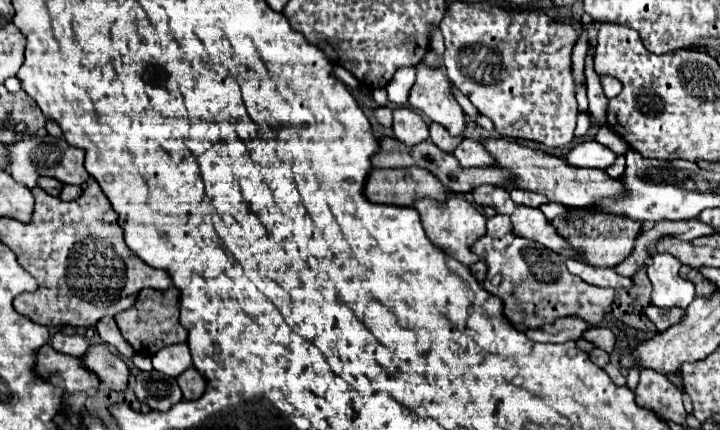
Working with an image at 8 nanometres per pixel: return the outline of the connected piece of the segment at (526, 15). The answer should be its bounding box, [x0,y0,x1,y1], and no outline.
[439,2,579,146]

